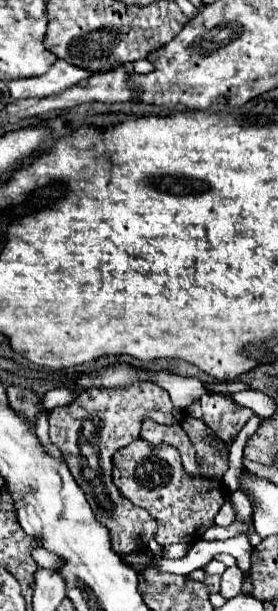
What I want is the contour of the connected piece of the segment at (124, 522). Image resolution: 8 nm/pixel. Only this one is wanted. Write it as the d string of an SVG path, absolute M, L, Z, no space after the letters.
M135 382L131 386L109 388L109 390L91 388L83 392L73 402L73 406L55 408L49 412L51 442L61 448L73 478L77 478L77 484L81 486L85 498L89 498L93 506L97 522L107 526L111 536L111 546L121 556L147 550L149 540L155 538L157 532L157 522L153 520L153 516L147 510L129 504L129 500L119 494L117 486L111 480L113 454L119 448L139 438L141 422L145 418L153 418L163 426L171 426L183 420L183 412L175 408L173 416L173 402L169 394L151 382Z

